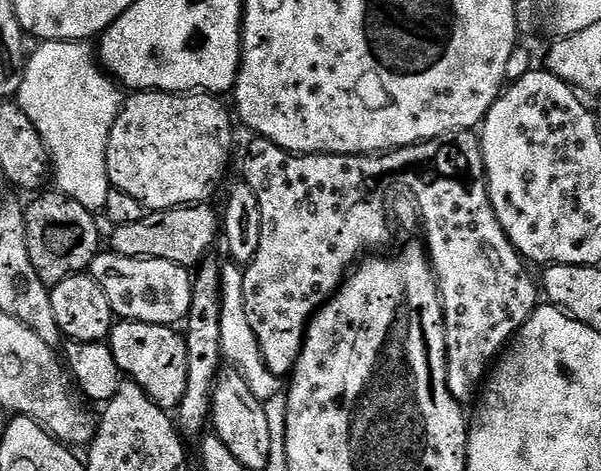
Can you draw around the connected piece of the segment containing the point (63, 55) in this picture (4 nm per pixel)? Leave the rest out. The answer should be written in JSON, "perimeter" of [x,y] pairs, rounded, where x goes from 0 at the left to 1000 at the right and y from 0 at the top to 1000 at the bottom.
{"perimeter":[[[65,89],[60,96],[60,106],[50,108],[48,121],[43,125],[43,140],[38,149],[40,170],[35,174],[35,187],[28,214],[35,231],[42,238],[42,246],[48,246],[48,255],[55,263],[55,272],[62,276],[68,289],[68,297],[75,306],[82,329],[83,350],[88,355],[88,378],[92,369],[90,401],[108,414],[111,420],[128,425],[128,433],[135,433],[153,450],[170,448],[175,425],[181,416],[181,408],[188,401],[181,382],[181,365],[178,363],[178,308],[181,306],[181,280],[188,272],[188,263],[195,255],[195,246],[205,236],[205,219],[208,214],[206,193],[201,189],[196,174],[171,146],[160,108],[150,106],[150,96],[145,89]]]}

